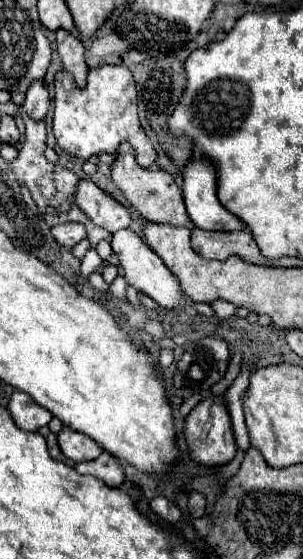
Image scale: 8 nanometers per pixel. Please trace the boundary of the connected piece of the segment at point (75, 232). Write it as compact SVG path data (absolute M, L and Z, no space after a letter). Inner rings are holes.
M69 222L69 224L53 226L51 232L53 232L55 240L57 240L61 246L67 246L67 248L73 248L79 240L87 238L87 234L85 234L85 226L79 224L79 222Z

